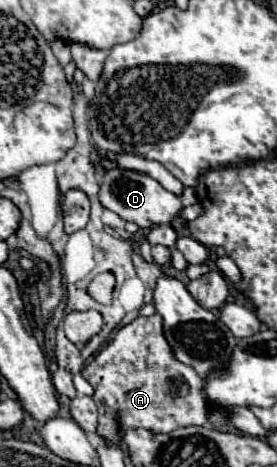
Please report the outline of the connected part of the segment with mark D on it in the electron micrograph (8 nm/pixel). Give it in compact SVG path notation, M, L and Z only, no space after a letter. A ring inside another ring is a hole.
M131 169L105 171L103 183L99 189L99 199L101 199L103 207L115 211L125 221L137 223L141 229L149 229L151 225L169 225L181 213L181 209L197 203L197 195L195 195L193 187L185 187L185 191L181 195L175 195L175 193L163 189L153 177L139 173L139 171L131 171Z

